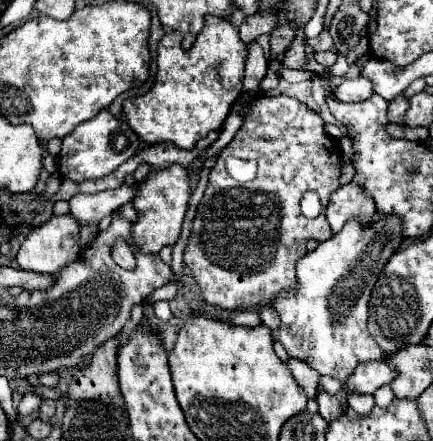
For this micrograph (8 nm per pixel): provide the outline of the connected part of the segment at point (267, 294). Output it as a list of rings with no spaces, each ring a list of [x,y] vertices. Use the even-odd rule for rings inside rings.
[[[258,95],[250,101],[242,127],[228,143],[228,147],[220,153],[216,165],[210,171],[208,187],[198,205],[190,239],[184,249],[184,263],[192,269],[202,297],[208,303],[230,311],[252,305],[270,305],[282,291],[292,293],[292,289],[296,289],[294,265],[306,253],[308,239],[326,241],[332,237],[332,229],[328,229],[324,209],[328,205],[328,197],[340,187],[342,157],[340,145],[336,145],[336,141],[324,133],[322,125],[324,121],[316,111],[292,97]],[[228,157],[254,159],[258,163],[258,175],[248,183],[232,179],[226,173]],[[306,191],[316,191],[320,195],[322,213],[316,219],[306,219],[300,213],[300,199]]]

